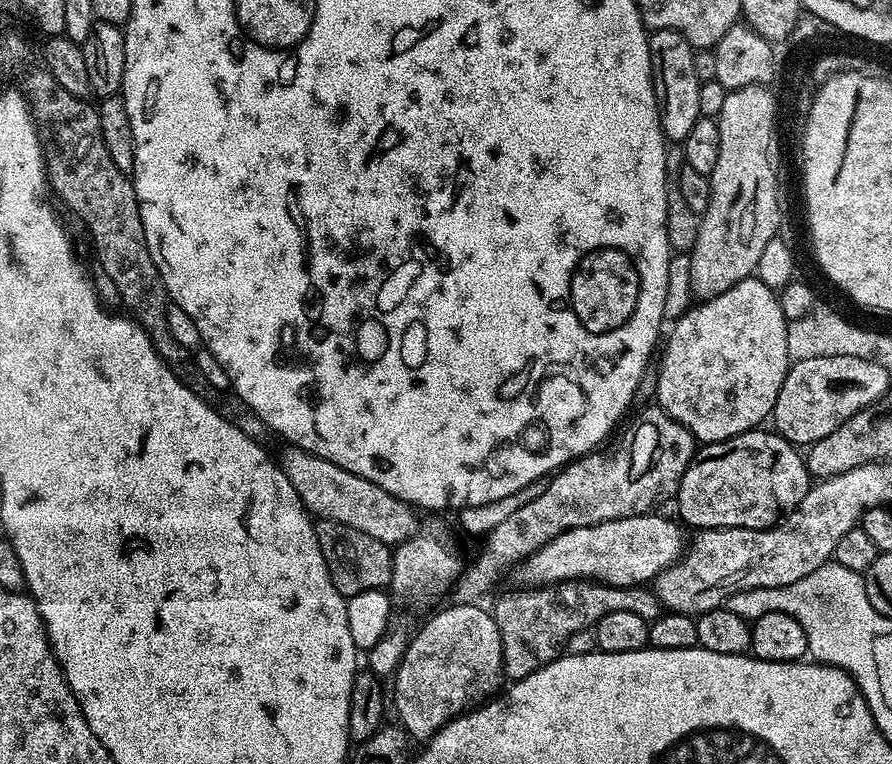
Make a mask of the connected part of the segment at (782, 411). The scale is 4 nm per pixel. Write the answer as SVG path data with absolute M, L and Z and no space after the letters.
M808 357L806 361L795 362L789 367L786 378L782 382L782 390L778 390L776 405L772 407L771 423L775 431L782 439L787 440L793 446L811 446L826 434L838 430L842 422L846 422L854 414L858 414L856 408L844 406L840 402L840 396L864 396L866 392L830 392L832 382L836 380L836 357L832 357L832 362L826 362L826 357L822 357L822 362L812 362Z

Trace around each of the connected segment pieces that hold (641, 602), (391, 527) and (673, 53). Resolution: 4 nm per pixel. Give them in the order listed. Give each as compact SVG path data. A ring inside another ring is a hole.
M561 580L559 584L532 586L520 591L524 592L506 593L497 602L496 608L491 609L502 638L504 675L512 682L526 678L542 666L554 662L565 651L568 639L579 631L595 629L597 622L614 610L632 608L634 604L638 618L649 622L657 620L662 614L660 599L648 586L635 589L636 604L625 589L594 580Z
M290 443L283 447L278 455L278 466L286 478L290 478L290 486L294 486L298 498L313 517L354 526L354 530L362 530L370 534L370 538L378 538L378 542L389 546L400 544L416 534L418 512L413 505L382 490L382 486L374 486L374 482L358 474L350 474L350 470L342 470L342 466L326 458L318 458Z
M657 28L649 35L648 49L652 59L652 85L656 91L656 102L660 105L660 129L664 131L665 141L683 142L690 134L696 120L701 119L699 110L699 90L701 80L694 74L694 49L692 43L681 32Z

